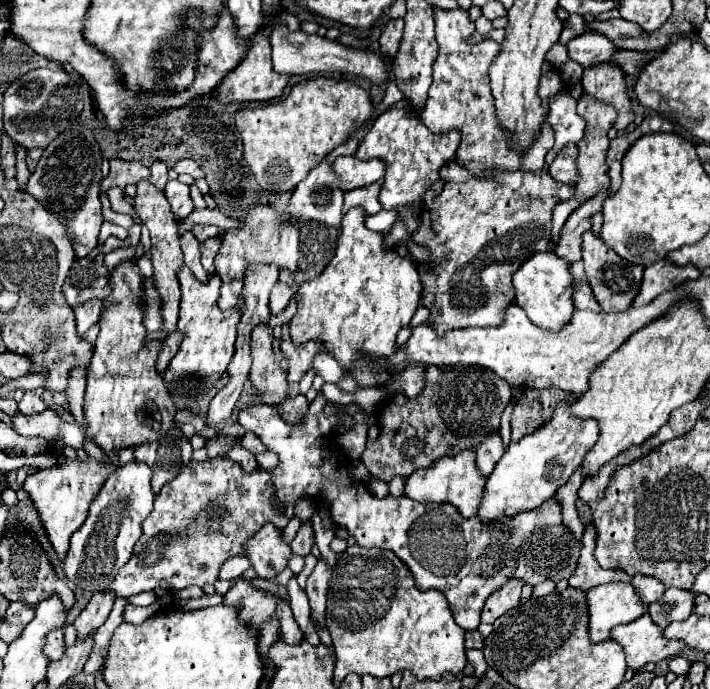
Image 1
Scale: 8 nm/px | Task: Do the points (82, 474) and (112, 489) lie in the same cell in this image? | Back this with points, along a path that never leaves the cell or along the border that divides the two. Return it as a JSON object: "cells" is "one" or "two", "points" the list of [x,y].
{"cells":"two","points":[[75,532],[81,529],[82,525],[86,522],[94,497],[98,495],[106,479],[117,468]]}

